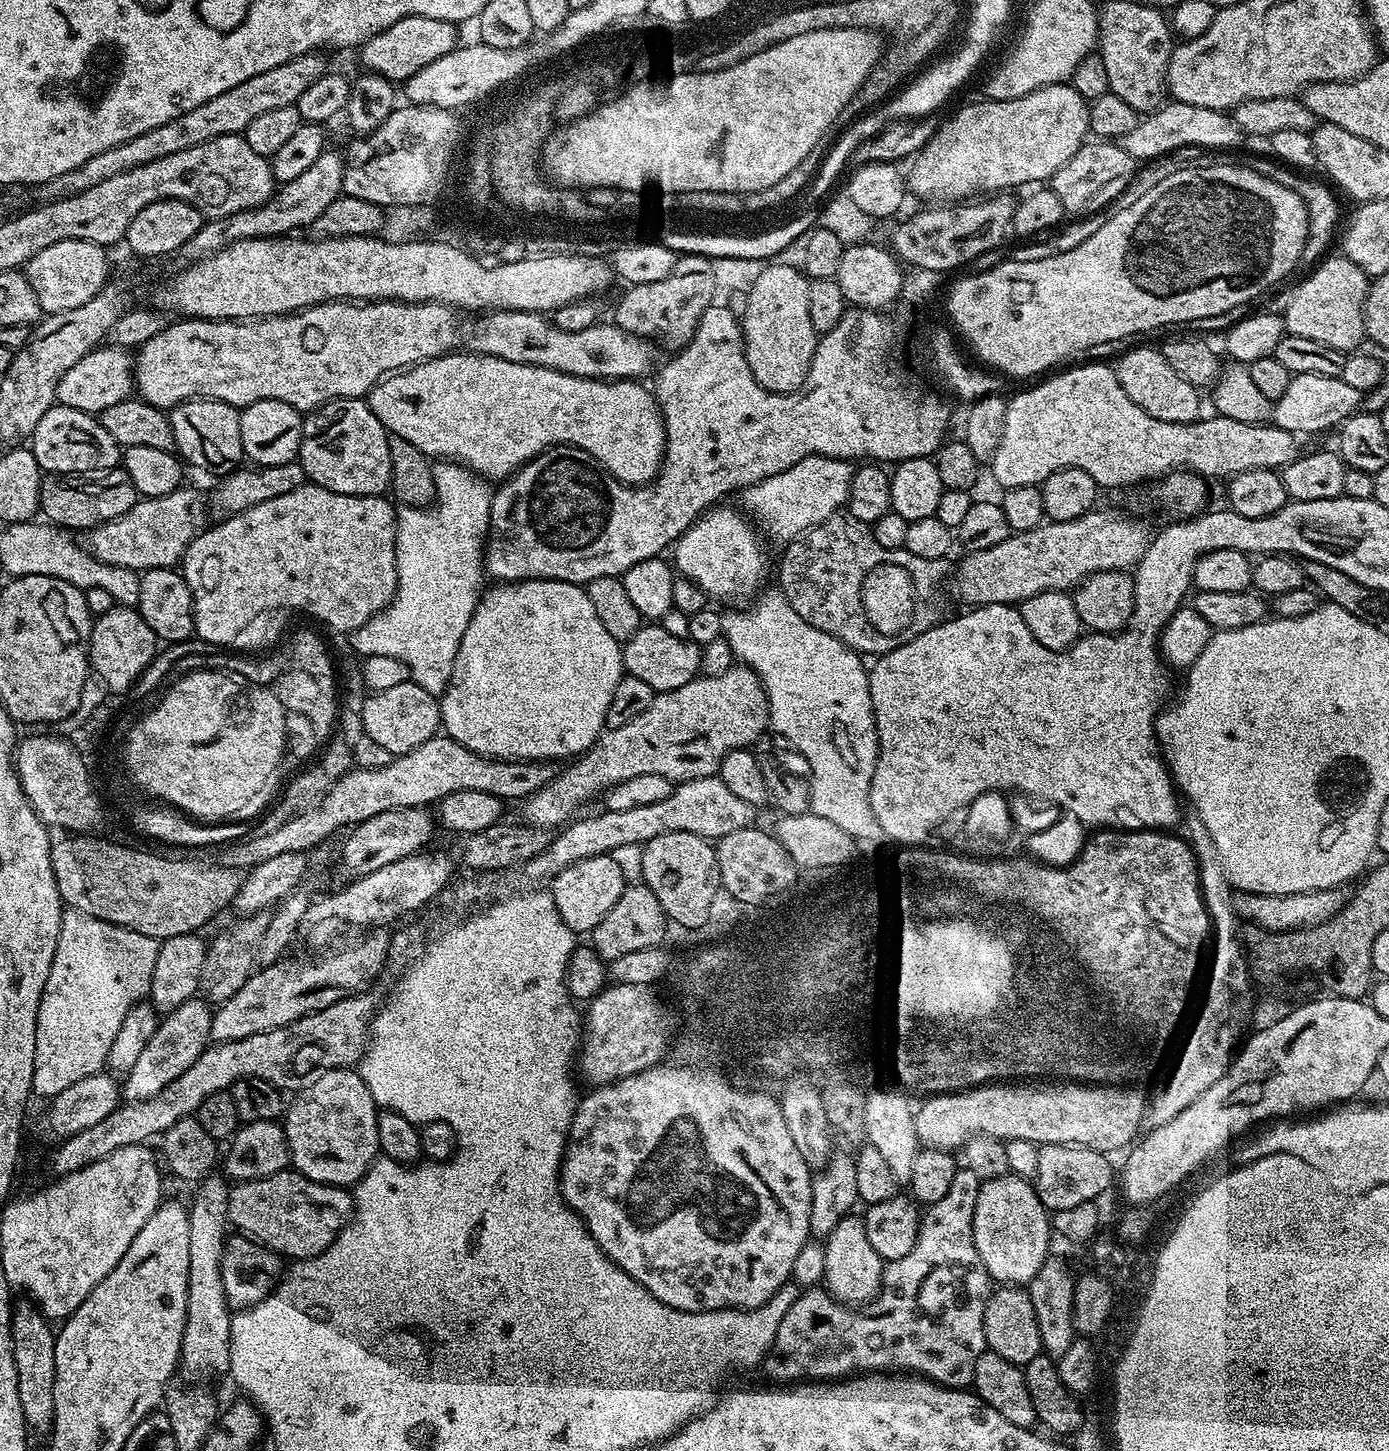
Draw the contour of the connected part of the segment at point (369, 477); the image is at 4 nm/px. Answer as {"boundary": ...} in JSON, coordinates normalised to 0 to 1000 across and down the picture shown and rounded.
{"boundary":[[[261,275],[238,276],[219,287],[215,319],[224,333],[243,340],[272,342],[280,338],[280,298]]]}

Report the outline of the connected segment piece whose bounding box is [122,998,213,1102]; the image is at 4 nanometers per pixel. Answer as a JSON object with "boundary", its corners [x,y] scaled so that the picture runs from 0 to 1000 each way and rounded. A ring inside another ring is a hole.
{"boundary":[[[139,688],[131,691],[125,697],[120,698],[113,705],[111,715],[105,718],[99,732],[91,739],[88,744],[88,755],[90,759],[107,758],[114,754],[125,743],[128,743],[145,728],[153,717],[153,698],[146,688]]]}

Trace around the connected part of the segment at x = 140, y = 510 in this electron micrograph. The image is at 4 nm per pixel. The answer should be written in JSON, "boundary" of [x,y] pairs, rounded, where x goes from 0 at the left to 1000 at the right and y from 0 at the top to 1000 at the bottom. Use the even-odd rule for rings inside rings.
{"boundary":[[[130,335],[126,336],[122,340],[117,343],[101,343],[98,347],[91,351],[85,357],[79,360],[72,361],[63,367],[62,377],[67,383],[79,390],[88,390],[103,396],[108,391],[127,391],[132,385],[132,380],[137,376],[137,374],[148,363],[147,347],[148,350],[148,342],[146,342],[141,336]]]}

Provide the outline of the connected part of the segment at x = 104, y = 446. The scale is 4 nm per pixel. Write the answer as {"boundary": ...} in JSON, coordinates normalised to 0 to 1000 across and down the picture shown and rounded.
{"boundary":[[[38,278],[30,288],[27,288],[27,294],[24,294],[22,301],[22,308],[32,327],[54,328],[78,325],[88,317],[86,306],[79,302],[76,294],[73,294],[67,285],[53,283],[53,280],[47,278]]]}

